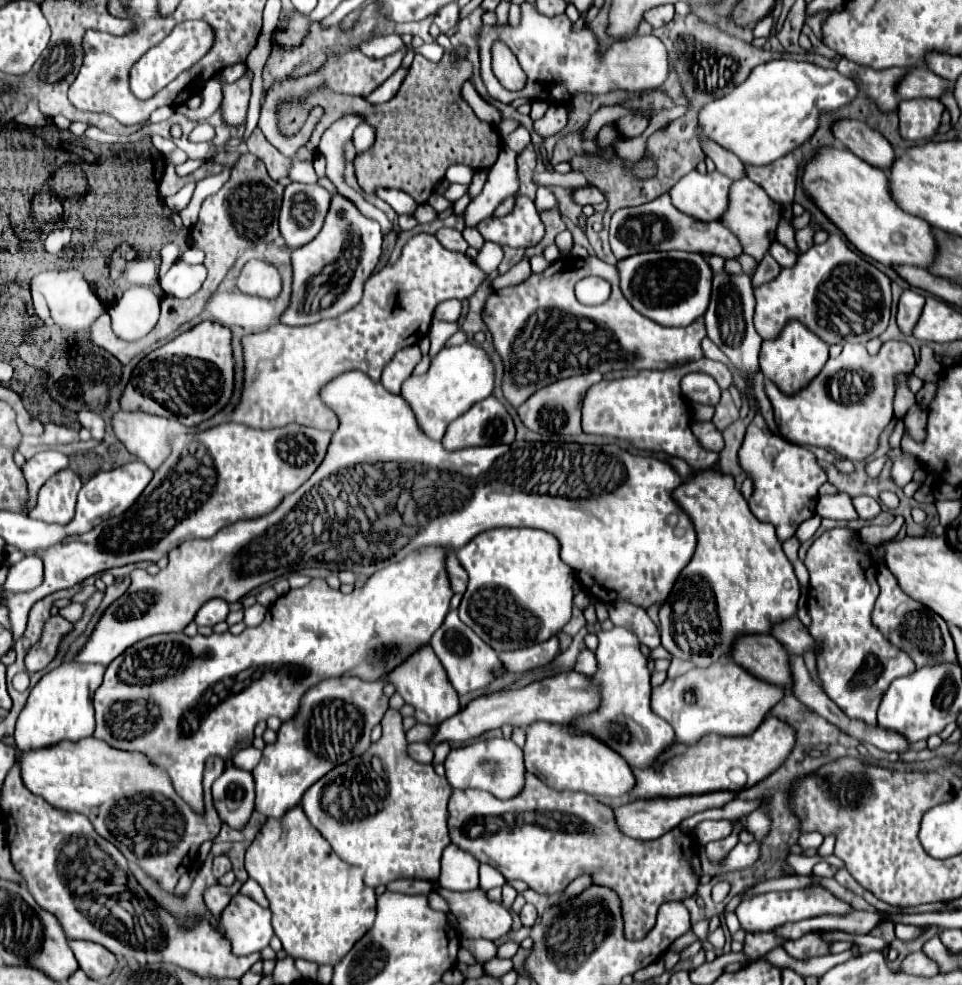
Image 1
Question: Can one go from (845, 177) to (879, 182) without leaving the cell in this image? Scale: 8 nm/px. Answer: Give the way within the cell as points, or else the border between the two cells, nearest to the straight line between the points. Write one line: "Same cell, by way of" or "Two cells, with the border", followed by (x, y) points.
Same cell, by way of (878, 183)

